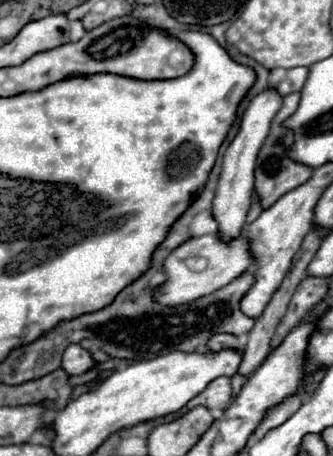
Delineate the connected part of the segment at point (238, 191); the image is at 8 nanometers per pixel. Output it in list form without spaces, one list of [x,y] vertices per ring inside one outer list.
[[[266,90],[262,94],[258,94],[256,98],[252,98],[250,106],[246,108],[242,122],[240,122],[240,132],[236,134],[236,138],[230,142],[230,146],[226,148],[224,154],[224,164],[222,164],[222,174],[220,174],[220,182],[218,182],[218,190],[214,196],[214,204],[212,204],[212,214],[216,218],[218,232],[224,240],[232,240],[240,234],[248,208],[250,208],[250,196],[254,190],[254,164],[256,164],[256,156],[258,150],[262,148],[264,138],[268,136],[270,130],[270,122],[276,116],[276,112],[280,110],[282,98],[278,96],[276,90]]]

